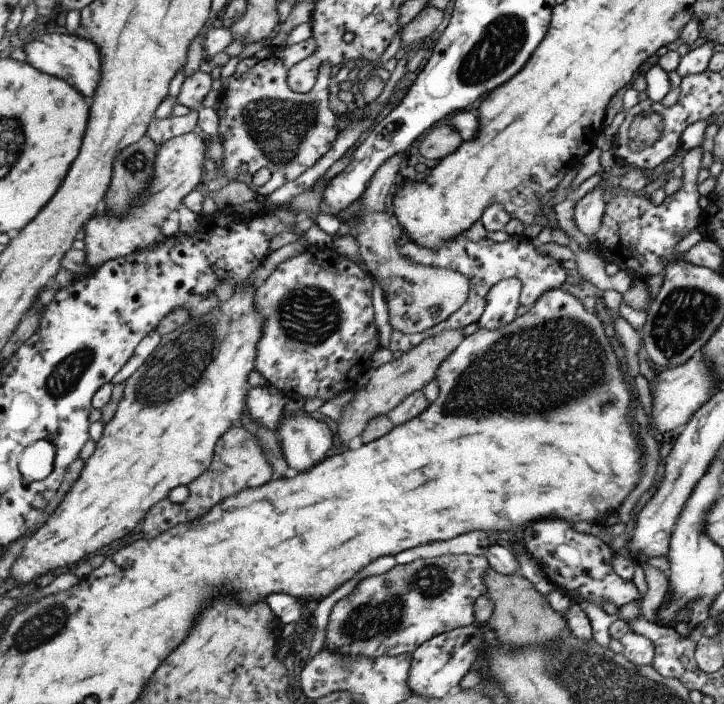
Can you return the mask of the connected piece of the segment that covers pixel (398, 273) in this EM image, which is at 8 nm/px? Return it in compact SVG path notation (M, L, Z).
M368 212L360 216L355 226L361 254L373 276L384 288L384 299L389 305L391 326L406 334L426 332L456 314L471 295L471 280L462 271L450 270L437 264L424 266L414 258L402 254L396 238L396 218L388 212Z

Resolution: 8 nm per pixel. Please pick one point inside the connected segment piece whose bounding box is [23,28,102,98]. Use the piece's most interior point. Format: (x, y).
(68, 56)

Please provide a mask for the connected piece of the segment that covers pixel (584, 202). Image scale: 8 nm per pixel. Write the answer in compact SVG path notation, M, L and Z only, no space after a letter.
M600 183L575 204L574 224L582 232L582 236L588 236L588 240L592 242L596 238L596 232L601 229L604 218L606 199L604 192L606 188Z

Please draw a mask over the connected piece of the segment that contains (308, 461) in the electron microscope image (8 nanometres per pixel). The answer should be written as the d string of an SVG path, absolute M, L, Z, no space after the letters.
M292 412L280 422L283 437L282 445L288 464L298 472L308 472L320 462L324 462L334 448L336 430L328 422L314 418L305 413Z

